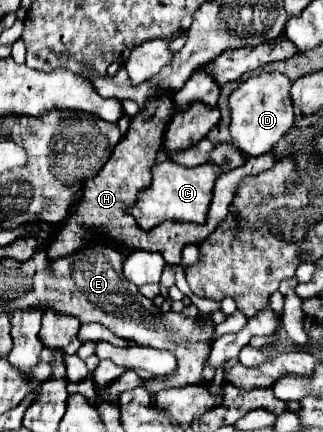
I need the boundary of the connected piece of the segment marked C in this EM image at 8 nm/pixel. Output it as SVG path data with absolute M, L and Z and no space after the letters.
M160 160L152 166L152 184L138 194L138 202L130 208L130 214L136 218L136 224L144 230L158 226L160 222L194 222L202 224L212 202L212 188L222 170L216 164L202 164L194 168L180 166L170 160Z

